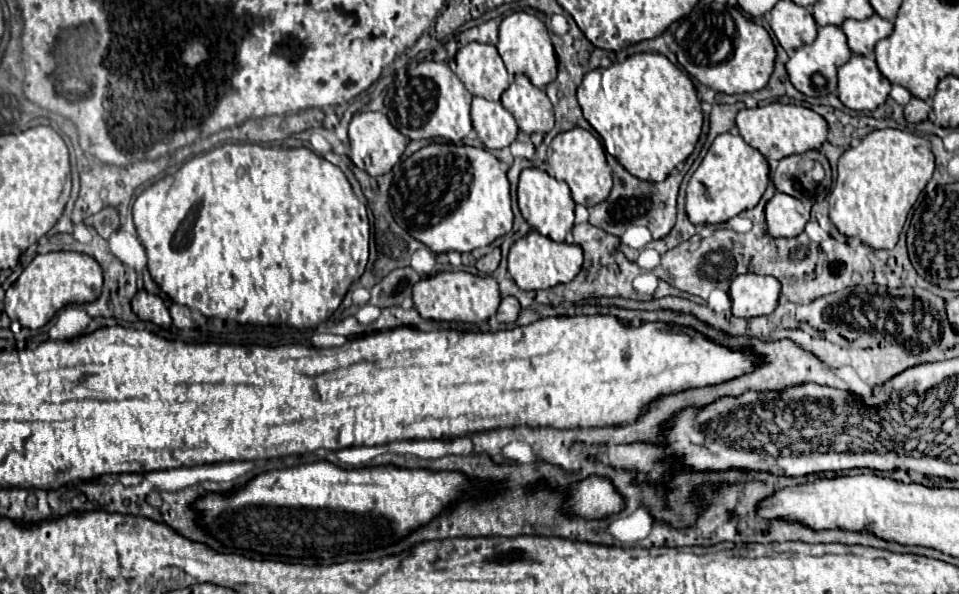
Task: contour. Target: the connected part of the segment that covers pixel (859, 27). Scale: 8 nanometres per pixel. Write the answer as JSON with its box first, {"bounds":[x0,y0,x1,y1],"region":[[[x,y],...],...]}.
{"bounds":[842,15,894,57],"region":[[[872,15],[870,19],[864,19],[864,21],[846,19],[842,23],[842,31],[848,37],[848,45],[850,45],[852,53],[858,53],[864,57],[872,57],[874,45],[880,39],[886,39],[892,33],[892,29],[894,29],[894,25],[886,19],[882,19],[880,15]]]}

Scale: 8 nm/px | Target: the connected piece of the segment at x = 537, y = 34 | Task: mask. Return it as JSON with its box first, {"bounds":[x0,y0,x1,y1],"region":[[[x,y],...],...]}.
{"bounds":[496,13,556,89],"region":[[[512,13],[500,23],[500,41],[496,45],[506,69],[512,75],[526,75],[538,89],[544,89],[556,79],[556,53],[546,25],[530,13]]]}

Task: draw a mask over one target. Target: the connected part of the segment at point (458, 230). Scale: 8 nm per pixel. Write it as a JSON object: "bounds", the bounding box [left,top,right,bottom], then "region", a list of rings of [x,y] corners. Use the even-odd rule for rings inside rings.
{"bounds":[394,143,512,253],"region":[[[432,143],[394,167],[394,221],[434,253],[486,247],[512,229],[506,167],[490,151]]]}

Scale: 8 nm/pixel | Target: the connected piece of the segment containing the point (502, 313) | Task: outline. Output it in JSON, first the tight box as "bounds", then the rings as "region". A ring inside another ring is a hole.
{"bounds":[496,297,520,323],"region":[[[504,297],[498,311],[496,311],[496,319],[500,323],[514,323],[516,317],[520,313],[520,303],[516,297]]]}

